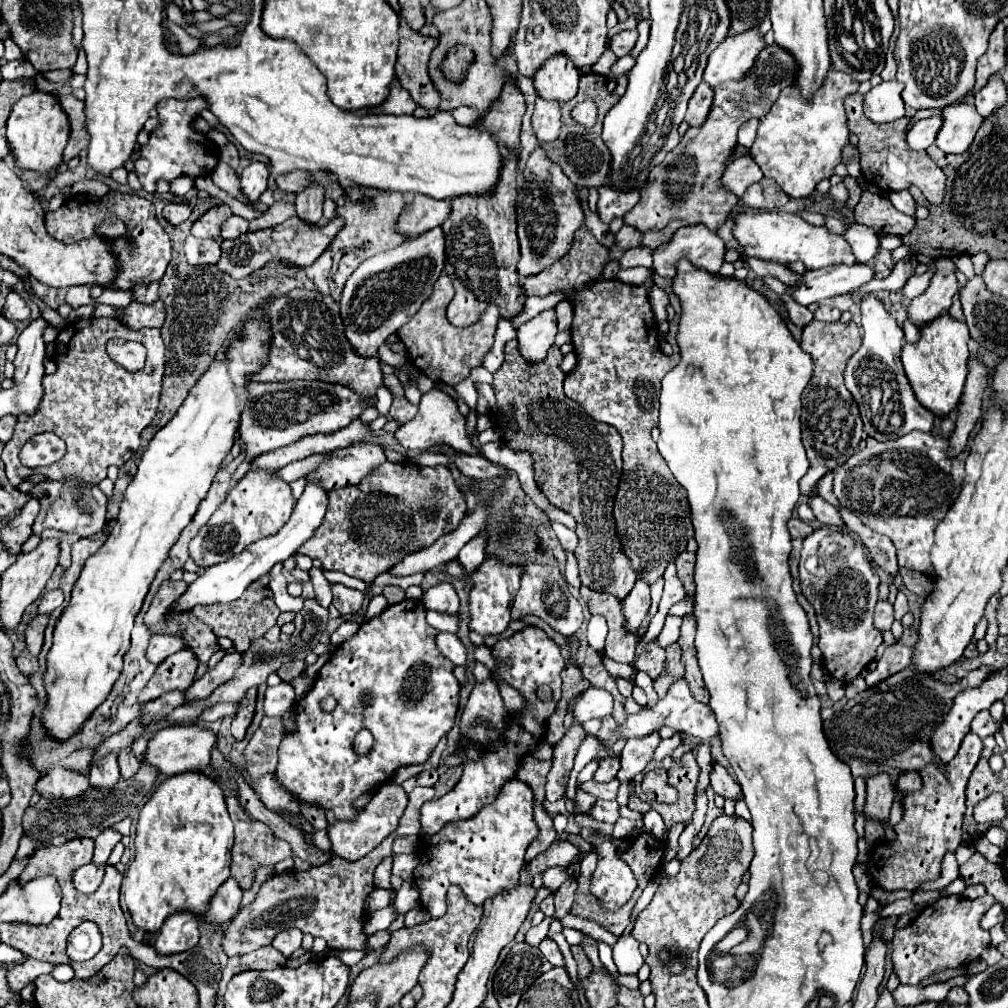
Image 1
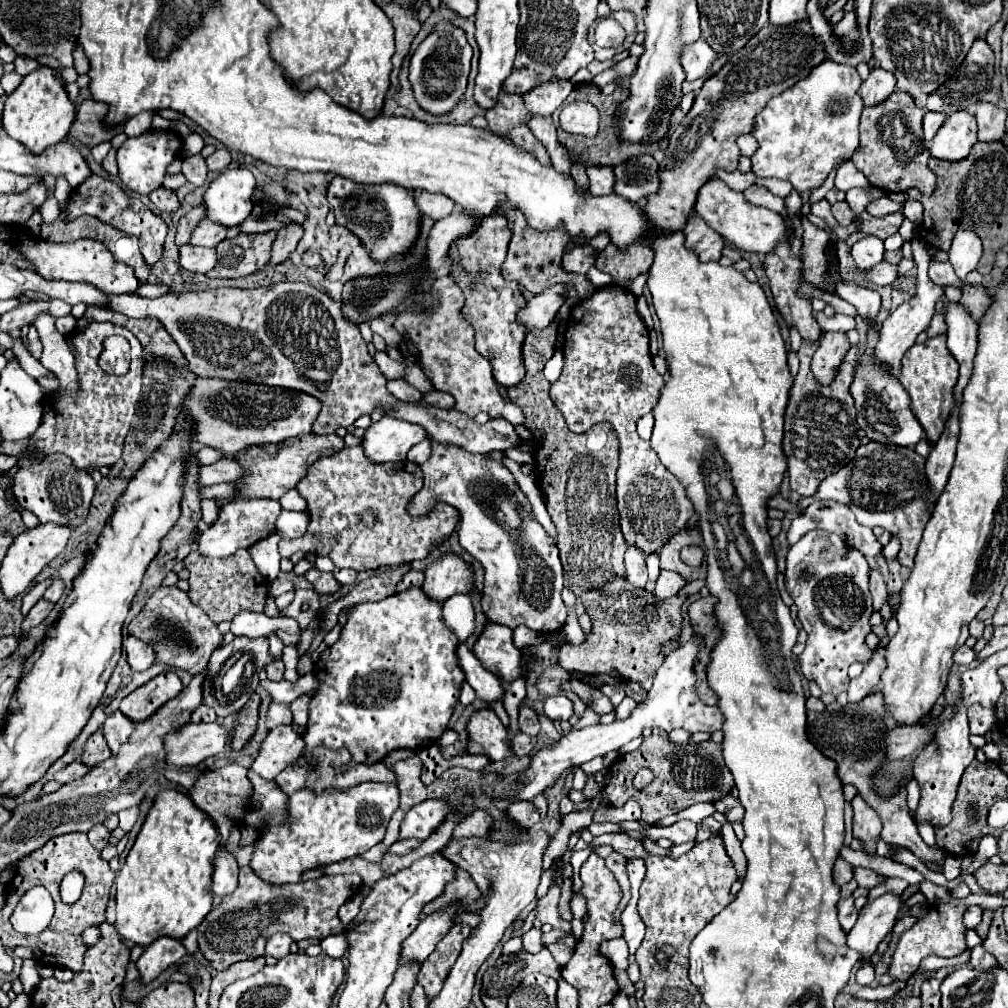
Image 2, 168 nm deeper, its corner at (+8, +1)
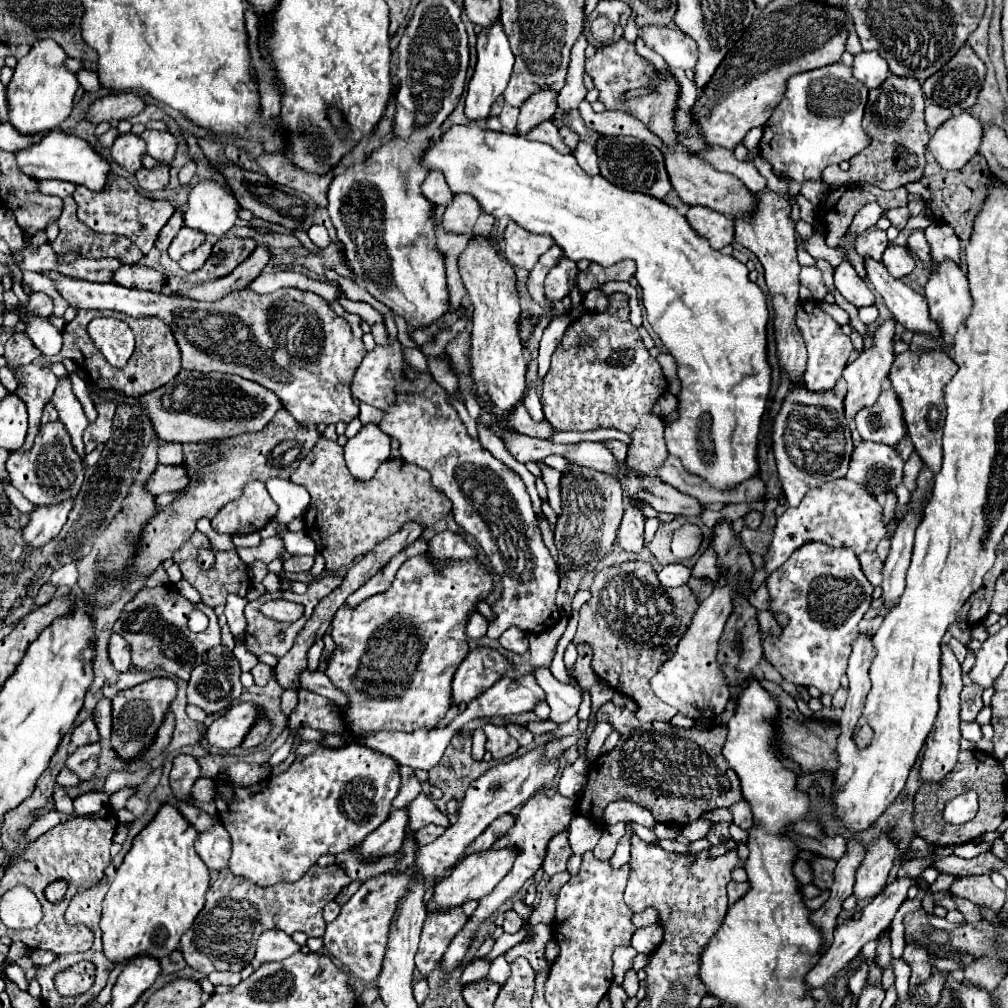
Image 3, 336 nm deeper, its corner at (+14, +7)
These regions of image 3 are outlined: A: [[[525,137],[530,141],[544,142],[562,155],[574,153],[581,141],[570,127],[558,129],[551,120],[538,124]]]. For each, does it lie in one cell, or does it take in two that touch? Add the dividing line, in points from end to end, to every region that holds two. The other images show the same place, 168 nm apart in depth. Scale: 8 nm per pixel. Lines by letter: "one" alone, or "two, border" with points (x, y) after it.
A: two, border (559, 129), (559, 136), (571, 152)

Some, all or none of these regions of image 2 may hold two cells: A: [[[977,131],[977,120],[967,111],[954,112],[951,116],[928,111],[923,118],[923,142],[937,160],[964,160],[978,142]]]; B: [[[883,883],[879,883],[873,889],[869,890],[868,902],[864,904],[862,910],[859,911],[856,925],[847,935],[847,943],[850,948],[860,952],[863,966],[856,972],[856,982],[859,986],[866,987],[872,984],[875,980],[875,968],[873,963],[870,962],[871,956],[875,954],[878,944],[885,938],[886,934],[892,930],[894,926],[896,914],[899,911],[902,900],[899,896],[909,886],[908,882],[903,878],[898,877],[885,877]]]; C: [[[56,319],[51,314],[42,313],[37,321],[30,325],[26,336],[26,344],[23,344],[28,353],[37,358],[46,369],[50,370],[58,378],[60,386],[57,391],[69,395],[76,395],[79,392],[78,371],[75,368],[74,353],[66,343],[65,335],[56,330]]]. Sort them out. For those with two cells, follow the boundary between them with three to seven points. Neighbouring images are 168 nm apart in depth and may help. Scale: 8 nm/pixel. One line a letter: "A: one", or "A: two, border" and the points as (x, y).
A: two, border (948, 116), (937, 131), (928, 146)
B: two, border (898, 896), (893, 892), (885, 892), (874, 899), (868, 900)
C: two, border (33, 324), (42, 347), (39, 358)

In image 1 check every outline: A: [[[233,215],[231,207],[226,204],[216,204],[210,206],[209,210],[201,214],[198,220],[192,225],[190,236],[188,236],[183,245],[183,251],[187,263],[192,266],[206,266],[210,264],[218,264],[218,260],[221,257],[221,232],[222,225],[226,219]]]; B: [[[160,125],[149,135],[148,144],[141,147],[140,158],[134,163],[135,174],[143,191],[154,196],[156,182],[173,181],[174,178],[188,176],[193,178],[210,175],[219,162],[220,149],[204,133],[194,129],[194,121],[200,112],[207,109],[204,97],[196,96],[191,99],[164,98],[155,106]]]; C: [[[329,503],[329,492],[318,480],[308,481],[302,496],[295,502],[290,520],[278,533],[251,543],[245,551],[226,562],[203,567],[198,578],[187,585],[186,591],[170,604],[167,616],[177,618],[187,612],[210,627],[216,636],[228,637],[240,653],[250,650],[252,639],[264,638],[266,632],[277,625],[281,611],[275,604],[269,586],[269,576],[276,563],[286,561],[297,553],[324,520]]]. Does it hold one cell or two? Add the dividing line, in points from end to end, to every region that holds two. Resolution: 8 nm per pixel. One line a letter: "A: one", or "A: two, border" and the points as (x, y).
A: two, border (190, 234), (202, 238), (213, 238), (219, 241)
B: one
C: two, border (267, 575), (257, 578), (240, 598), (236, 598), (231, 602), (197, 605), (190, 611)

